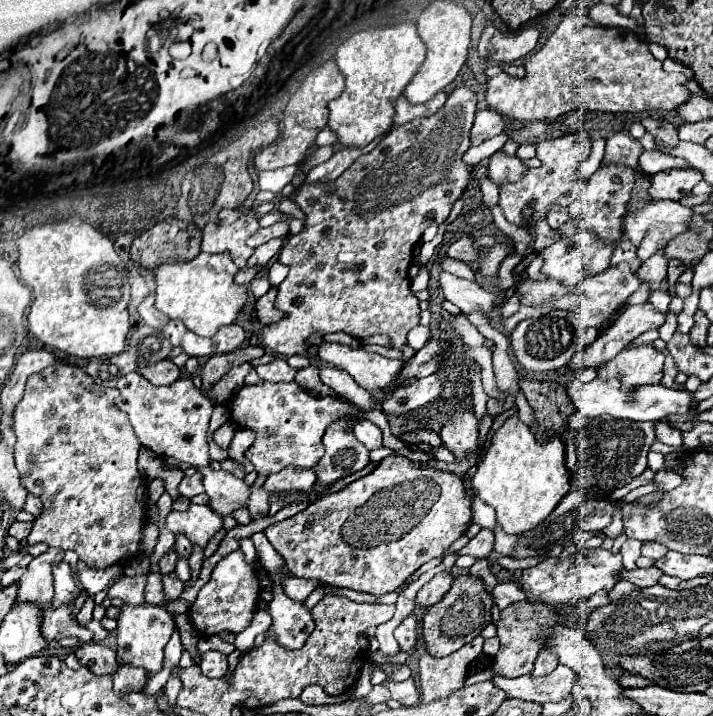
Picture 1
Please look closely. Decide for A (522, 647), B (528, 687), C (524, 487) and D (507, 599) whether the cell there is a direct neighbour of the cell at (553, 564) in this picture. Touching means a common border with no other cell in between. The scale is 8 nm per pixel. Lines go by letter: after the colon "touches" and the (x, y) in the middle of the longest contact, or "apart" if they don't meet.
A: touches (541, 601)
B: apart
C: apart
D: touches (522, 589)

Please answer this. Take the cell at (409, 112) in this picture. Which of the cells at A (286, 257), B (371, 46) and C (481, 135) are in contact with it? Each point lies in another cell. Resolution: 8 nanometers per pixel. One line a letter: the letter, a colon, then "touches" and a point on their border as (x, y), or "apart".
A: touches (420, 117)
B: touches (394, 109)
C: apart

